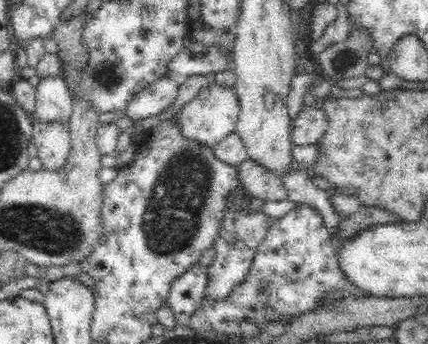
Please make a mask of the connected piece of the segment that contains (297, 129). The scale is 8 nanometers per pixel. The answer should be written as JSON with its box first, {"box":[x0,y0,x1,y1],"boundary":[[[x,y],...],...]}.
{"box":[291,103,327,145],"boundary":[[[303,103],[296,119],[292,121],[291,141],[296,145],[317,145],[327,127],[326,114]]]}

